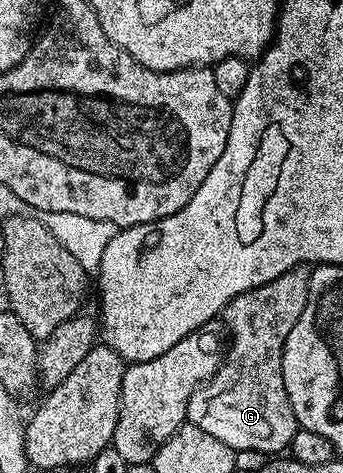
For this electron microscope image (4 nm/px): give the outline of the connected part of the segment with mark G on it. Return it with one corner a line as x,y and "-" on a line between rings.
295,266
278,280
270,280
270,284
242,292
223,312
222,322
230,335
224,361
215,376
190,396
187,421
202,432
210,432
222,444
230,444
234,451
253,450
276,456
292,445
298,427
282,380
282,352
290,328
298,324
298,316
306,308
308,275
304,266

